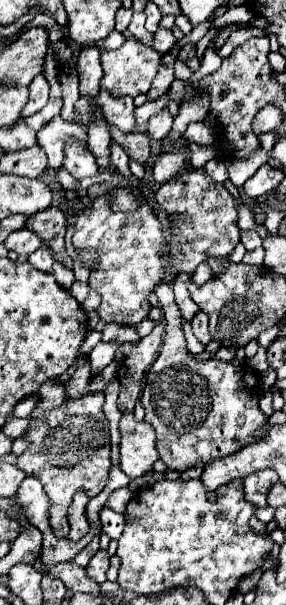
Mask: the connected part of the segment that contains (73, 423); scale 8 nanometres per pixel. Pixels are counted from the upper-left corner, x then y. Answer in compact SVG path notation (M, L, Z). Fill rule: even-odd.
M91 393L83 397L83 401L65 401L61 407L31 419L29 431L25 433L29 447L23 455L19 455L17 467L43 483L51 501L49 523L59 538L66 538L69 534L67 510L75 491L85 489L89 491L89 497L95 497L109 481L111 437L103 405L103 393Z

